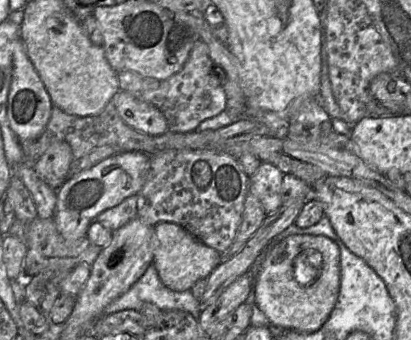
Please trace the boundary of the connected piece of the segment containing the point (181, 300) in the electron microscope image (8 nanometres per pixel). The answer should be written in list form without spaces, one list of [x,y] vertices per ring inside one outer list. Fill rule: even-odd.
[[[151,265],[127,292],[106,307],[103,315],[127,309],[139,311],[145,302],[155,304],[162,311],[186,311],[198,320],[203,309],[202,302],[194,297],[191,289],[180,292],[171,290],[163,284],[157,269]]]

